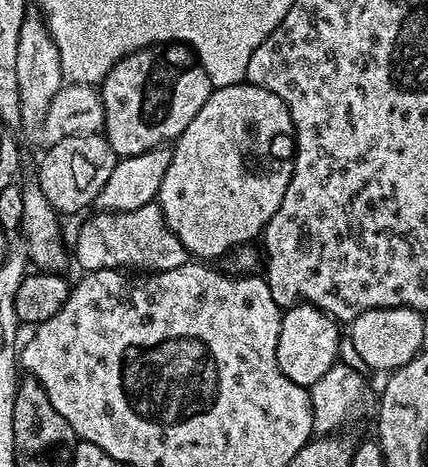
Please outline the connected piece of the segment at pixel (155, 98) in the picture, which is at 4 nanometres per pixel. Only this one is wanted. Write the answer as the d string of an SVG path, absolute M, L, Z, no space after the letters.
M140 48L120 57L123 59L106 71L101 82L103 125L108 144L119 156L144 154L162 147L166 138L178 139L184 127L211 97L211 78L202 66L187 66L193 58L186 49L175 49L179 50L158 54L155 51L158 49Z

